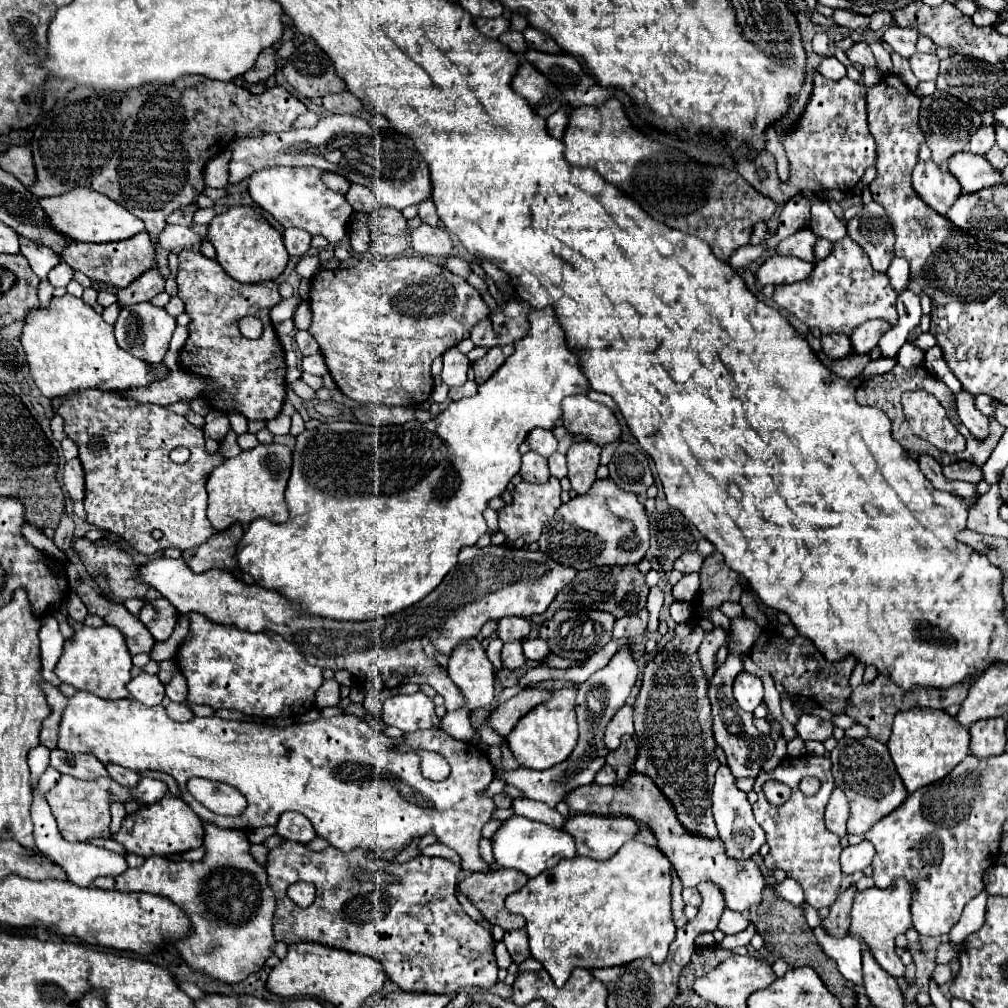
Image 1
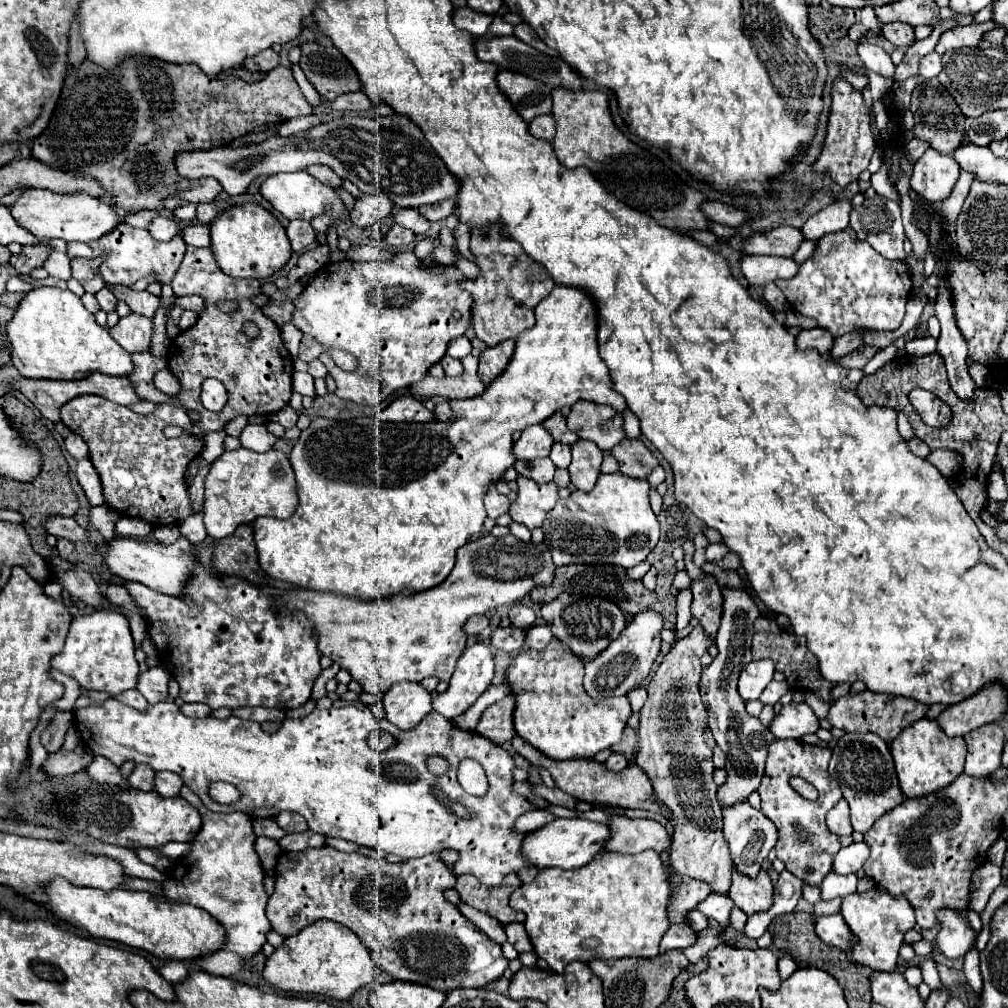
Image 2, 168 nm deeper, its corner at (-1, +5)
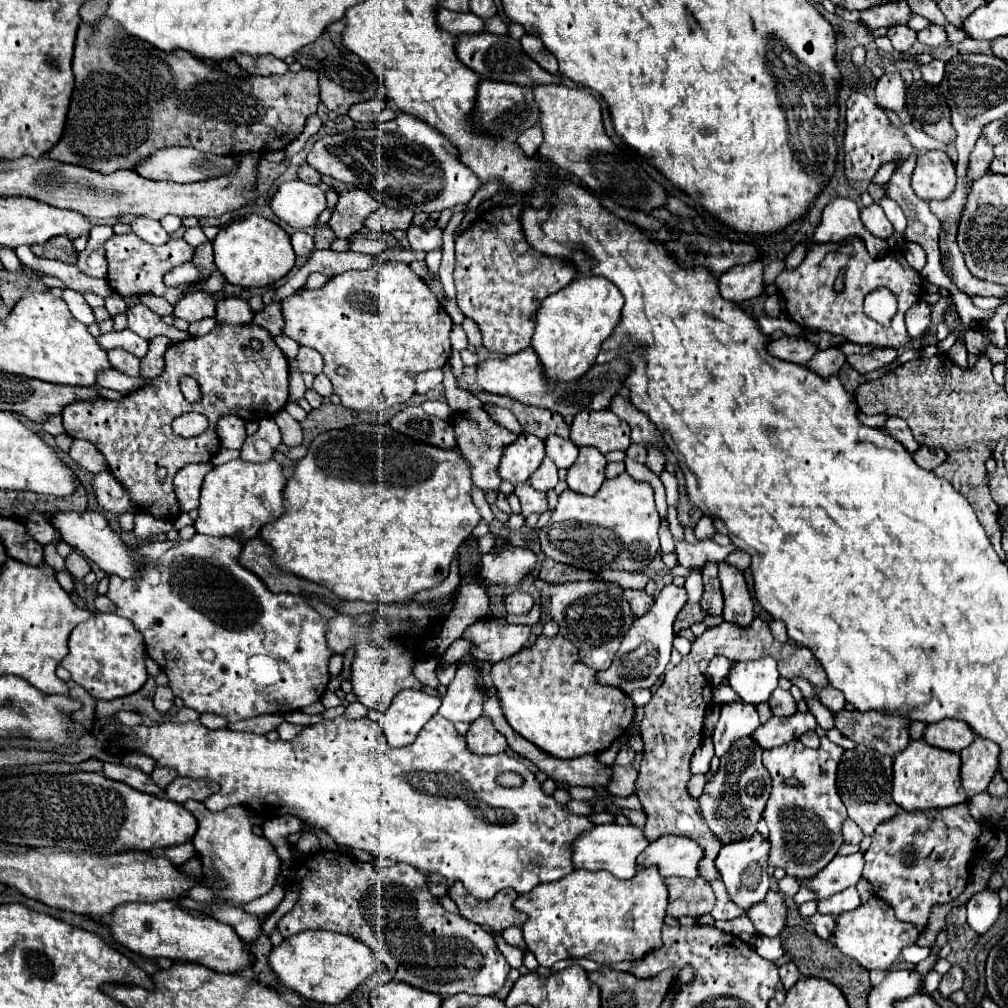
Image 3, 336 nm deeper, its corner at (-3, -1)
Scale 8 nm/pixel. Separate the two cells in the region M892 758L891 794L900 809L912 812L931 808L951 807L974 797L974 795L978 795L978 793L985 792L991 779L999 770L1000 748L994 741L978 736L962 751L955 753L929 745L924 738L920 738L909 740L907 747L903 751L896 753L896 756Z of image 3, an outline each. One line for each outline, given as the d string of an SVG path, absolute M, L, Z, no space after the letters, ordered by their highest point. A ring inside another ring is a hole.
M977 737L959 751L961 757L960 780L968 798L985 792L999 770L1000 748L990 739Z
M924 738L909 740L903 751L896 753L892 767L891 794L900 809L906 812L944 808L968 800L960 780L961 757L929 745Z

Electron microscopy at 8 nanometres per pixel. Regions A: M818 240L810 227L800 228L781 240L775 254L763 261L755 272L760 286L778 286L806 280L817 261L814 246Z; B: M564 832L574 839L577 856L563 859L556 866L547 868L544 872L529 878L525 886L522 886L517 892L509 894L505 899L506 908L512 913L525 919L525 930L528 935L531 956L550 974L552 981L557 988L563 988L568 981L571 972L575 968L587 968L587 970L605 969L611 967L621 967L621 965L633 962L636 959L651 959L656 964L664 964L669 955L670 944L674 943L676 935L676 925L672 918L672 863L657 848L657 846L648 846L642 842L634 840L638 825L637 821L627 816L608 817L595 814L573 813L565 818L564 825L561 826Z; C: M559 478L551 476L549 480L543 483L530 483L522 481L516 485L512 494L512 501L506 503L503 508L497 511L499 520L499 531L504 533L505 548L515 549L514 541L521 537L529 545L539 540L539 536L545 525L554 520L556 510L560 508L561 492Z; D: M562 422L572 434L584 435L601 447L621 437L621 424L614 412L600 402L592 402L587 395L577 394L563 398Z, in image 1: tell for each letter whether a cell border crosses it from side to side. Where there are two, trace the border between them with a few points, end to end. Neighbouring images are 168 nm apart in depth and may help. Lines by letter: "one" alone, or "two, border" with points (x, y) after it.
A: two, border (775, 252), (795, 255), (813, 264)
B: two, border (633, 839), (628, 839), (606, 859), (600, 860), (577, 855)
C: one
D: one

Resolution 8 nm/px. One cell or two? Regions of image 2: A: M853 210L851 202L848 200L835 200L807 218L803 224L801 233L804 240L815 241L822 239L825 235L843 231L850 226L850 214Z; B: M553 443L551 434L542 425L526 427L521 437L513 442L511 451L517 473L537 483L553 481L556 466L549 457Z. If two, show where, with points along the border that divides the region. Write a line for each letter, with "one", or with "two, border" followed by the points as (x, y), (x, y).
A: one
B: two, border (548, 456), (530, 460), (516, 460)

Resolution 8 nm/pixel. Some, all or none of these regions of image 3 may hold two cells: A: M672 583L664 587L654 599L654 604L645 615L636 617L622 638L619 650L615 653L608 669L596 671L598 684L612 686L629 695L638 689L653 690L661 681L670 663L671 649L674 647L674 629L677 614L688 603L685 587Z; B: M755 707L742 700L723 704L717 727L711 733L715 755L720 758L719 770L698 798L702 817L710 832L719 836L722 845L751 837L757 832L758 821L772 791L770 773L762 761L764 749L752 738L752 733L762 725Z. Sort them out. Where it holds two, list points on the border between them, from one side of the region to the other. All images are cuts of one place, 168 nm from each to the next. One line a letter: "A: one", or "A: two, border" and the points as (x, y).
A: one
B: two, border (751, 735), (739, 736), (720, 758)

